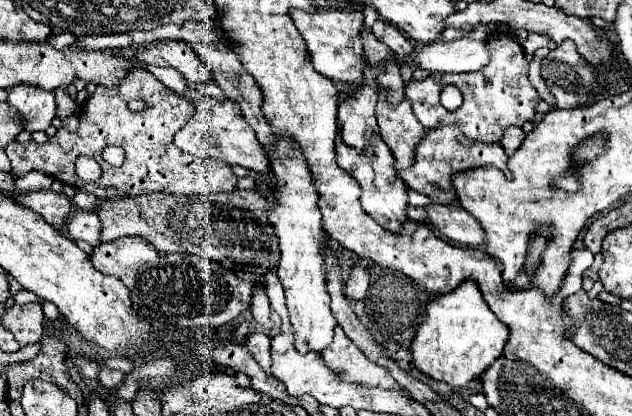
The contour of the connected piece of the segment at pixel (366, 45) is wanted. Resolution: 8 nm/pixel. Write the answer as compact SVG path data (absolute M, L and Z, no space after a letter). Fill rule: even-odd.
M363 29L361 33L361 41L363 41L363 49L365 49L365 57L371 65L381 63L381 61L393 61L387 45L383 45L371 31Z

